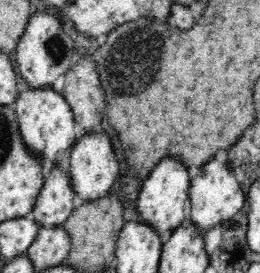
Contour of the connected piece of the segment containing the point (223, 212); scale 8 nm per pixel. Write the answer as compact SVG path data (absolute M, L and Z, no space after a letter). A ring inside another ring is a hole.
M212 158L204 166L192 172L189 184L189 198L191 202L190 222L193 222L202 232L214 228L216 224L223 224L238 214L244 206L244 193L234 177L234 168L222 162L222 158Z

